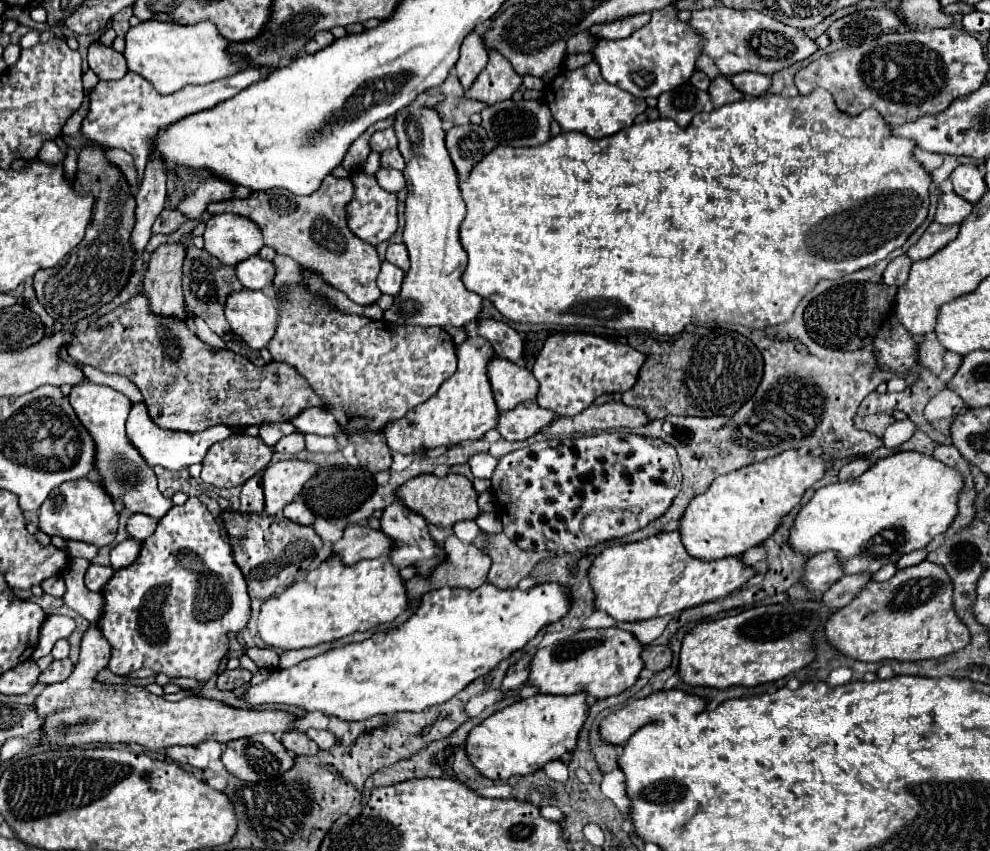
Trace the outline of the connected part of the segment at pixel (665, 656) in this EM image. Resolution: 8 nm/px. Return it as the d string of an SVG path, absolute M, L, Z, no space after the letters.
M650 644L650 646L644 646L640 658L644 660L644 666L652 672L660 672L664 670L670 662L672 662L672 650L668 646L656 646L656 644Z

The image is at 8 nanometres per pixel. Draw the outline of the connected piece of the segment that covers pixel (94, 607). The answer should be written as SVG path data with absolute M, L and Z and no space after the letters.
M84 558L71 560L70 568L64 572L66 592L62 596L62 602L89 623L96 623L103 611L104 597L101 592L91 592L86 588L84 572L89 565L90 562Z

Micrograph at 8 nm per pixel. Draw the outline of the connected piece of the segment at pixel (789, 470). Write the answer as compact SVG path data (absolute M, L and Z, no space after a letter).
M796 450L780 452L764 462L744 466L736 472L716 478L704 494L690 500L680 518L680 538L688 554L700 560L718 560L724 556L738 556L744 550L758 546L772 530L778 528L784 514L788 514L810 488L826 472L822 456L798 456Z

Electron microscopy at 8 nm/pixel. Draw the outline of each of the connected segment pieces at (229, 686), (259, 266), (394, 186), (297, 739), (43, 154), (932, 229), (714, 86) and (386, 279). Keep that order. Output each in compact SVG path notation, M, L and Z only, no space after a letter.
M236 668L236 670L224 670L218 674L216 678L216 688L220 690L234 690L236 686L248 684L250 682L250 672L244 668Z
M256 254L236 266L236 276L244 288L262 290L264 286L272 284L276 276L276 268L274 268L274 262L264 260Z
M380 168L376 172L376 180L388 192L400 192L406 186L404 174L398 172L398 170L392 170L392 168Z
M290 730L282 734L282 744L292 754L318 754L318 746L300 730Z
M46 142L46 144L42 146L40 154L38 154L38 160L44 162L44 164L48 164L48 166L56 166L56 164L60 164L60 162L64 160L64 154L62 154L62 150L56 146L56 142Z
M932 222L924 230L924 234L918 238L918 242L908 248L908 256L914 262L930 258L940 248L944 248L948 242L952 242L958 236L958 232L960 232L960 226L938 226L938 222Z
M718 76L716 80L712 80L712 84L708 88L708 94L710 94L710 102L714 104L714 108L720 108L720 106L730 104L730 102L738 102L738 100L744 98L744 94L738 92L728 82L728 78L724 78L724 76Z
M382 262L382 270L378 274L380 292L390 294L390 296L398 296L400 288L402 288L402 278L404 278L404 272L400 268L396 268L390 262Z

